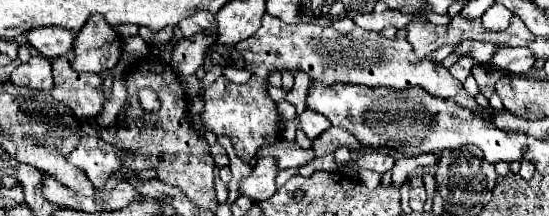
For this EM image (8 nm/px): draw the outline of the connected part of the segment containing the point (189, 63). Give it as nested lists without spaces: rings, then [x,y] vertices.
[[[193,34],[189,38],[183,38],[173,50],[173,68],[175,68],[175,72],[181,78],[189,76],[189,74],[195,74],[195,70],[199,66],[203,66],[205,54],[211,46],[215,46],[215,34],[209,34],[209,36]]]

